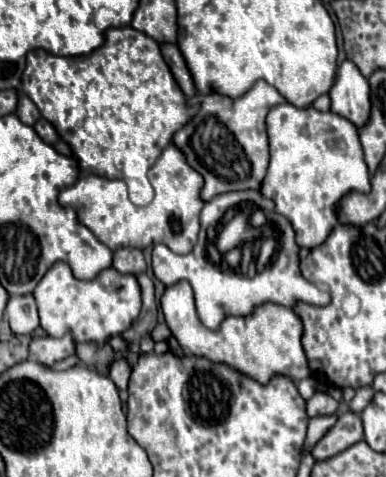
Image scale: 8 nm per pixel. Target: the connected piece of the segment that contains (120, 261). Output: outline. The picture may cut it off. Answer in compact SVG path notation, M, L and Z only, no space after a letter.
M118 248L114 252L114 264L112 264L118 272L122 274L142 274L146 272L146 260L140 248Z

